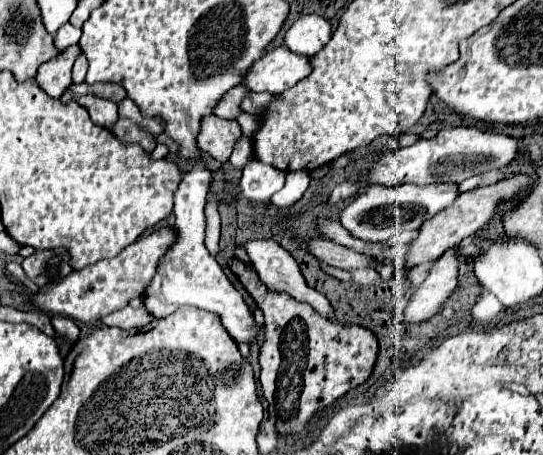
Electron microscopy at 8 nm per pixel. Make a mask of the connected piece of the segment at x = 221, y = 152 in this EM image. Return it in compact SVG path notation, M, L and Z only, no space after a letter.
M214 114L202 118L198 144L202 146L202 152L210 154L214 160L226 162L240 138L242 128L236 120L222 120Z

